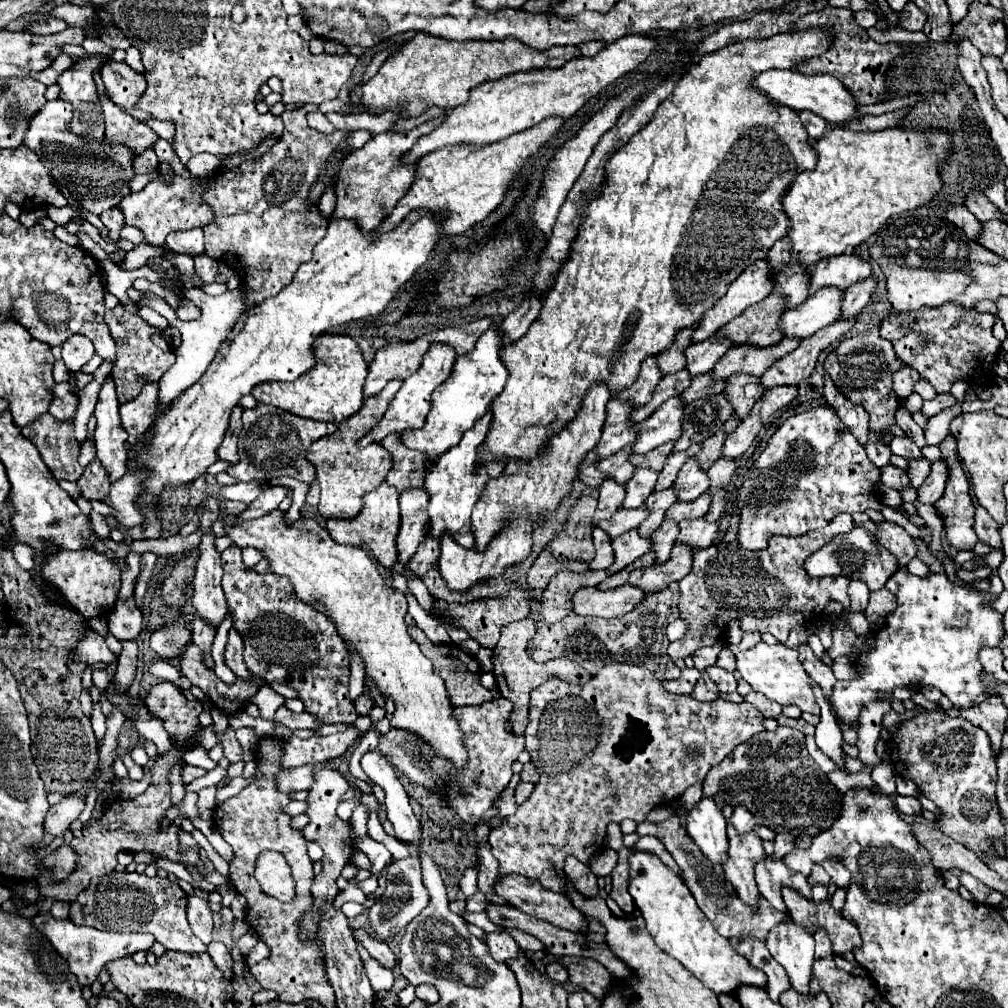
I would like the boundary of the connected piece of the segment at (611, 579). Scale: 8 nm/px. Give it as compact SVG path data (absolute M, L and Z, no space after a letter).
M628 566L628 568L624 568L624 570L620 570L620 572L616 572L616 574L612 574L612 576L608 576L600 586L596 586L598 590L608 590L608 588L614 588L614 586L620 586L620 584L626 584L626 578L628 578L628 574L632 572L634 568L632 566Z

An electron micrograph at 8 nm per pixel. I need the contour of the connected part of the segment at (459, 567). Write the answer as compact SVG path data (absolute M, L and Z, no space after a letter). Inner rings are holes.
M512 520L512 524L504 524L504 532L500 532L500 536L496 536L496 540L492 540L492 544L484 548L484 552L476 552L476 546L464 548L456 544L452 536L444 536L444 540L440 540L442 554L438 568L442 578L448 582L452 590L468 590L472 584L490 576L498 576L504 572L506 566L524 560L530 552L530 546L532 546L532 532L528 532L528 524L524 524L524 520Z

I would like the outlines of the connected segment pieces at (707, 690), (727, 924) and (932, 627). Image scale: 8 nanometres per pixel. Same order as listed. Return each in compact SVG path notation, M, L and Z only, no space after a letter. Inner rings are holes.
M704 674L704 676L696 682L696 686L694 686L694 690L692 690L692 696L694 696L696 700L700 700L700 702L712 702L712 700L718 698L718 688L716 688L716 684Z
M674 816L674 818L666 820L666 822L660 822L660 824L640 822L638 828L636 828L636 832L638 832L638 836L650 836L652 834L652 836L656 836L656 838L660 838L664 842L666 850L674 856L674 860L682 868L684 882L690 888L692 896L696 898L700 910L708 916L708 920L714 924L714 928L716 928L716 932L720 936L732 938L732 936L748 934L748 936L754 936L754 938L758 938L758 940L764 942L768 938L770 928L774 928L776 924L782 924L784 920L788 920L788 914L782 914L782 912L774 910L762 896L760 896L758 908L752 908L752 906L740 902L738 896L736 896L736 892L734 892L734 888L728 884L728 880L724 880L722 868L720 866L712 866L708 860L704 860L702 852L696 848L696 844L688 836L686 828L680 826L678 816Z
M898 568L890 580L887 581L885 587L896 596L898 606L894 608L894 612L890 612L890 616L886 618L884 626L882 626L882 640L874 642L874 648L870 648L866 652L866 658L858 660L858 676L852 680L838 680L832 688L832 696L830 696L830 704L838 716L840 722L858 728L858 716L864 708L864 704L882 698L882 696L890 696L894 692L896 686L934 686L938 688L942 694L946 694L950 698L950 702L954 704L954 708L970 708L972 704L982 704L984 700L988 700L986 696L996 694L996 688L988 686L982 680L984 668L978 660L978 650L982 646L998 646L1000 640L1004 638L1004 628L1000 624L1002 614L998 614L996 610L990 610L986 604L998 596L1002 592L1002 582L996 574L990 576L990 594L978 594L974 588L962 588L962 586L954 586L944 572L940 574L930 574L926 578L914 576L908 572L908 568Z

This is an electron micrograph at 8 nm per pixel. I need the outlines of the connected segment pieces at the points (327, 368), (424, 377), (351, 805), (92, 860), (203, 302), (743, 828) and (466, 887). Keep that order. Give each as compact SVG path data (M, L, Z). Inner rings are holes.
M322 334L316 340L314 350L316 350L318 362L304 376L300 376L300 380L294 380L292 384L280 384L280 382L258 384L252 390L252 396L262 404L272 404L276 408L282 408L302 418L340 424L340 420L346 420L348 416L356 414L364 404L362 386L366 380L368 364L362 358L360 346L350 336Z
M432 344L428 348L428 352L424 354L420 368L408 380L404 380L402 388L392 398L392 402L390 402L386 414L382 416L382 420L358 444L366 446L366 444L372 444L372 442L380 442L382 438L386 438L392 432L404 432L408 428L422 428L424 422L426 422L426 416L428 416L428 412L432 408L430 396L450 376L454 360L456 360L456 352L452 352L450 344Z
M346 780L350 786L352 786L352 790L354 790L354 798L350 798L350 800L342 800L340 804L338 804L338 816L342 818L342 820L350 820L350 816L352 816L352 812L354 812L354 808L360 804L360 798L362 798L362 790L356 786L356 782L354 780Z
M170 748L168 754L158 756L152 770L152 783L150 788L136 796L134 800L116 800L108 808L101 820L92 820L90 826L84 825L88 830L88 838L80 838L76 842L76 852L78 852L78 862L82 870L76 870L72 874L108 874L116 866L116 854L122 850L128 852L152 852L162 858L168 858L172 862L180 862L182 866L190 868L196 866L200 858L200 844L196 848L188 848L186 852L180 852L180 840L178 834L166 834L160 828L160 820L166 818L166 810L170 808L170 772L174 766L184 768L184 752L178 748Z
M240 286L234 292L224 292L222 296L210 296L202 288L192 288L190 290L190 300L202 310L202 316L198 320L192 320L192 322L182 322L176 316L166 318L168 324L182 334L182 346L176 350L176 362L174 362L174 366L160 378L160 410L158 410L158 414L166 406L170 406L172 400L180 396L180 392L184 392L188 386L192 386L204 374L204 370L208 368L208 364L216 356L216 350L226 340L228 332L232 330L232 326L236 324L236 320L240 318L240 314L246 310L244 292L246 290Z
M736 806L734 812L732 812L732 818L730 818L730 824L736 828L736 832L744 834L744 832L752 832L754 818L744 806Z
M466 868L460 880L460 890L464 892L464 896L472 896L478 892L478 870L476 868Z

